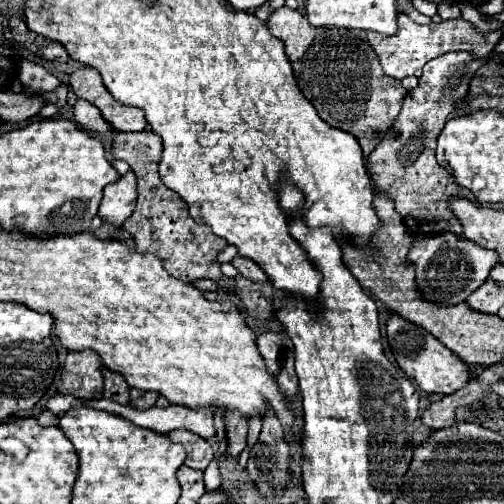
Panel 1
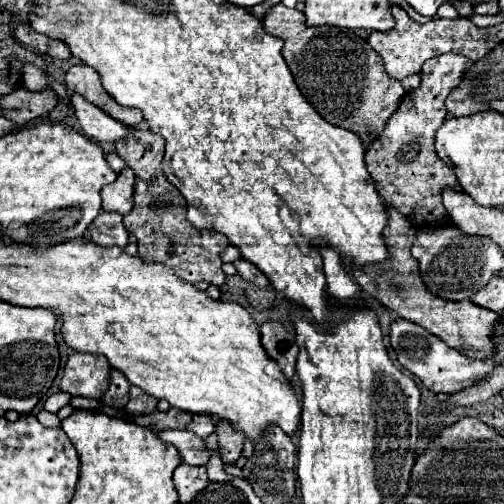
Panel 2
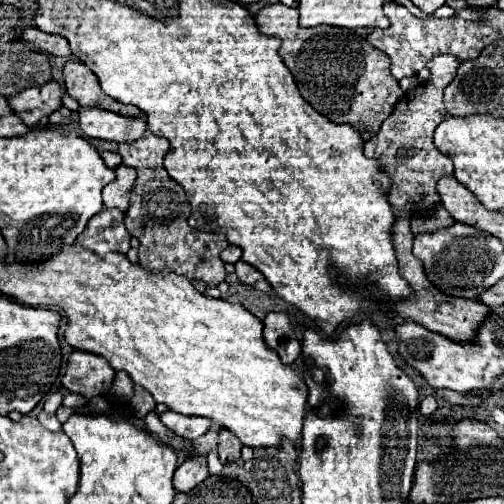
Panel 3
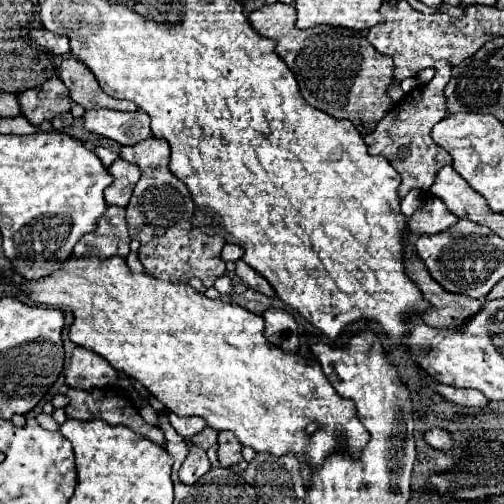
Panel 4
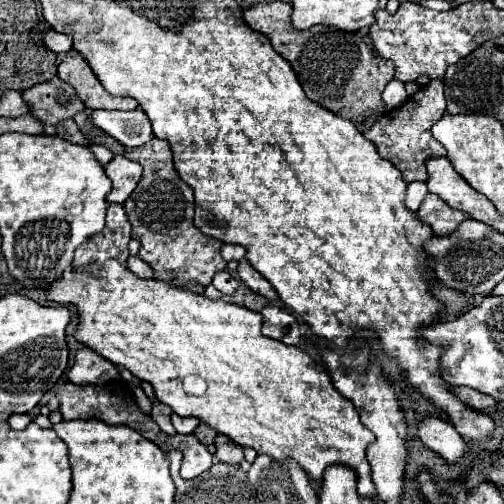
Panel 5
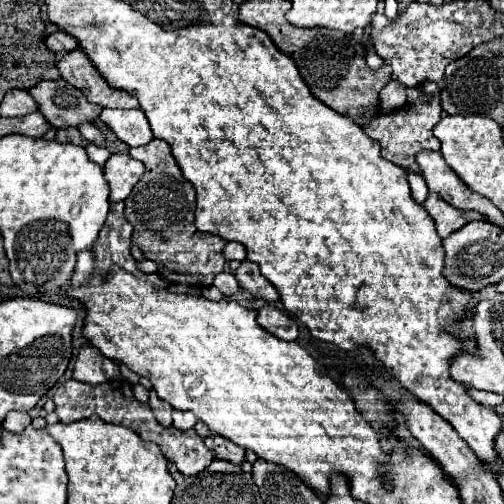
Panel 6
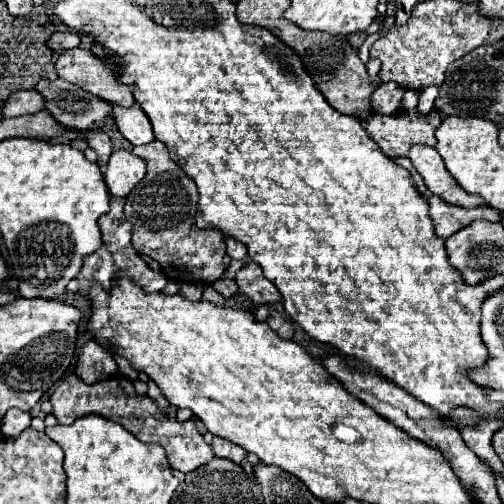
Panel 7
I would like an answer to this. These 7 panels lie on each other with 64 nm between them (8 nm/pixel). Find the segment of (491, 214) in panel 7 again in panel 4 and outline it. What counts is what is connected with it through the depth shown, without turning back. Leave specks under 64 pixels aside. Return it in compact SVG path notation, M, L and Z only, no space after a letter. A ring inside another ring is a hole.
M436 196L424 198L422 206L410 216L408 228L412 234L438 234L450 230L460 218L444 206L444 202Z

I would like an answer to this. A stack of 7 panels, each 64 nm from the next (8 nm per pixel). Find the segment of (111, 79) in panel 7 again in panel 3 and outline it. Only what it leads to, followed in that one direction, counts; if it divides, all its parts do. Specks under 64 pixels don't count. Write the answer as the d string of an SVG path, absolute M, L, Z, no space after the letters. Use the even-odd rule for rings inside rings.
M68 60L64 64L64 86L66 92L80 104L80 106L100 106L104 110L112 110L124 116L138 116L140 110L130 104L120 104L106 96L98 84L96 74L78 60Z

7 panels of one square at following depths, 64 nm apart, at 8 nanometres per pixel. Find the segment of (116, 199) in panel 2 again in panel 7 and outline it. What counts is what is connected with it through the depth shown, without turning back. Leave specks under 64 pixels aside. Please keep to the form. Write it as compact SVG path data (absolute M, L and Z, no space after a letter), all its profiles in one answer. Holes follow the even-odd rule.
M128 150L112 152L106 170L106 186L112 196L126 196L146 174L146 164Z

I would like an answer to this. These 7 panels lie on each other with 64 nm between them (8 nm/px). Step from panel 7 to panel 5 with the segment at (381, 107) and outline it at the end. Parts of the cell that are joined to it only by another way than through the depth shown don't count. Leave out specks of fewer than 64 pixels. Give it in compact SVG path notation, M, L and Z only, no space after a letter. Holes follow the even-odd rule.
M390 80L388 86L384 88L382 92L382 100L386 104L386 110L392 110L392 108L400 108L400 104L404 104L404 100L408 98L406 90L404 90L404 84L400 80Z

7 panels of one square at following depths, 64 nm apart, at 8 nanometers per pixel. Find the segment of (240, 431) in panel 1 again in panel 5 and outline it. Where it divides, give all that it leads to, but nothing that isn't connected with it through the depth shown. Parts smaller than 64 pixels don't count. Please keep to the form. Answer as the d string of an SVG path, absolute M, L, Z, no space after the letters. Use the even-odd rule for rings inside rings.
M218 434L216 440L216 460L218 462L226 462L226 464L240 464L244 460L244 452L242 452L242 446L232 442L228 436L224 434Z

